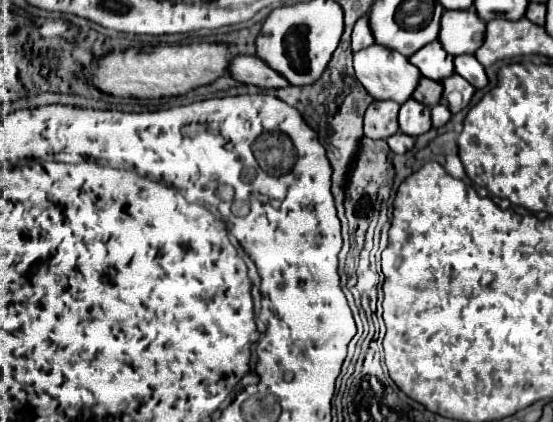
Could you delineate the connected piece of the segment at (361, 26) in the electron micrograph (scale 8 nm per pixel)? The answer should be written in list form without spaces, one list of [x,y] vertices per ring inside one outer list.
[[[360,18],[352,32],[352,52],[368,48],[370,44],[374,44],[374,38],[372,38],[372,32],[368,26],[368,18]]]

